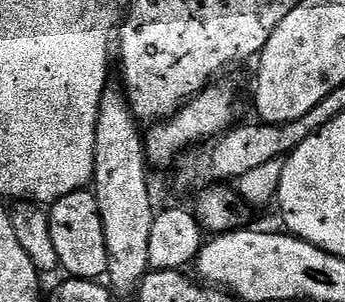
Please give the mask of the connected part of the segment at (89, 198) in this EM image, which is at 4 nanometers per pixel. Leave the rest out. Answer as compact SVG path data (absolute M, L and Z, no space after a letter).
M81 190L66 194L66 198L56 201L47 213L50 237L57 250L59 267L68 271L69 277L77 280L99 281L108 274L108 251L106 234L102 226L102 214L98 202L91 191Z

